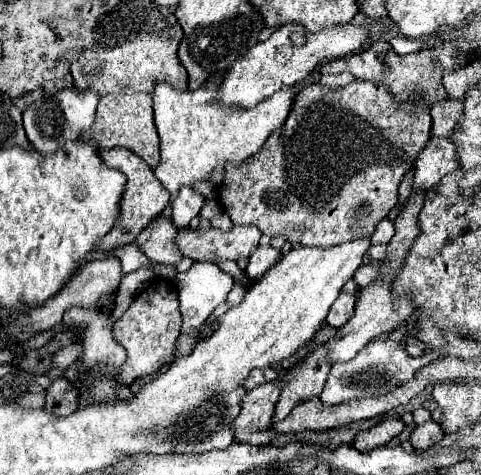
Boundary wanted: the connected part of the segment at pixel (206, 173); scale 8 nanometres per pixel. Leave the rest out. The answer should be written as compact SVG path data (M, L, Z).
M157 84L157 86L155 86L155 92L153 92L153 114L155 114L155 126L157 126L157 132L159 132L159 138L161 138L161 162L159 162L159 164L157 164L157 168L155 168L155 170L153 170L153 172L155 172L155 176L157 176L157 178L159 178L159 180L161 180L161 182L163 182L163 186L165 186L165 188L167 188L167 190L169 190L169 194L171 194L171 198L175 198L175 196L177 196L177 192L179 192L179 188L181 188L181 186L185 186L185 184L187 184L187 186L191 186L191 184L195 184L195 182L210 182L210 183L212 183L212 184L214 184L214 185L220 185L220 184L221 184L221 182L219 182L219 184L215 184L215 182L211 182L211 180L209 180L209 176L213 176L213 172L217 172L217 170L219 170L219 168L223 168L223 177L224 177L224 169L225 169L225 164L227 164L227 162L231 162L231 164L241 164L241 162L243 162L243 160L247 160L247 158L249 158L249 156L253 156L253 154L255 154L255 152L259 152L259 150L261 150L261 146L263 146L263 144L265 144L265 140L267 140L267 136L269 136L269 134L271 134L271 132L273 132L273 130L277 130L277 128L279 128L279 126L281 126L281 124L283 124L283 122L285 122L285 118L287 118L287 114L289 114L289 108L291 108L291 104L293 104L293 96L295 96L295 92L293 92L293 90L291 90L291 88L285 88L285 90L281 90L281 92L275 92L275 94L273 94L273 96L271 96L271 98L267 98L267 100L263 100L263 102L261 102L261 104L257 104L257 106L253 106L253 108L249 108L249 110L247 110L247 108L221 108L221 104L217 104L217 102L215 102L215 94L217 94L217 86L209 86L209 88L205 88L205 86L203 86L203 88L199 88L199 90L197 90L197 92L189 92L189 90L187 90L187 92L179 92L179 90L175 90L175 88L173 88L173 86L171 86L171 84Z

